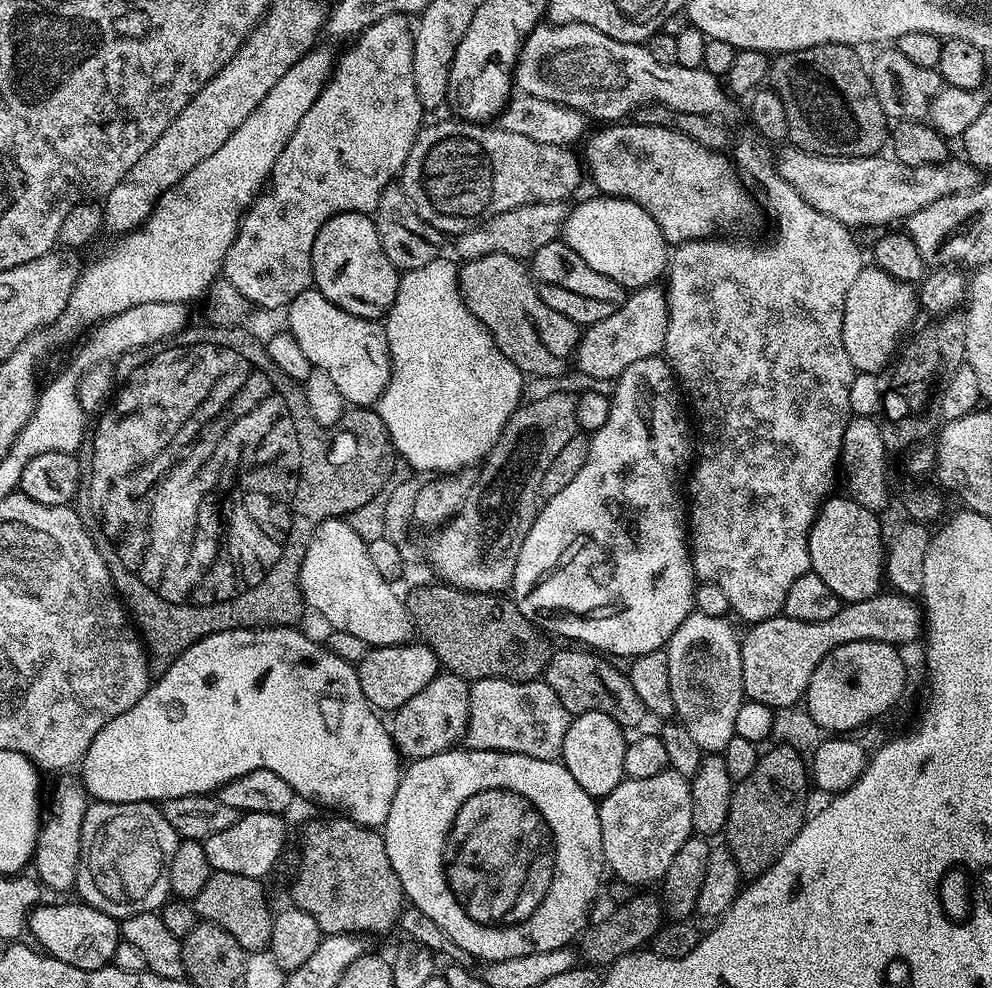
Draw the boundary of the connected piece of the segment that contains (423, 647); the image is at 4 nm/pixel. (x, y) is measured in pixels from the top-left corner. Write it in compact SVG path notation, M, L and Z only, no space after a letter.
M423 642L412 643L373 647L365 651L363 660L359 661L356 673L362 686L362 694L366 694L373 709L385 712L384 714L395 712L406 702L410 702L410 698L414 698L418 690L430 686L430 682L434 682L434 678L440 675L442 665L434 650Z

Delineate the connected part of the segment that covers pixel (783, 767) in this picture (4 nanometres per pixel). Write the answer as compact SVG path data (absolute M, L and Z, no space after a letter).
M776 744L768 752L761 753L760 761L750 770L750 774L744 780L739 781L732 789L730 798L730 810L724 823L722 833L723 843L728 853L734 858L741 877L755 878L760 876L770 866L776 864L776 859L784 853L786 846L790 846L793 838L799 834L806 817L808 808L808 784L810 788L810 768L799 751L785 744Z

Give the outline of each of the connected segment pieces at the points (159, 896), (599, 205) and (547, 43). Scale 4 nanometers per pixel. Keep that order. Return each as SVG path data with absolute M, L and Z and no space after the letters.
M105 800L89 803L82 822L80 865L76 868L75 891L80 892L79 899L117 918L163 908L170 899L170 878L166 874L168 863L180 841L174 826L166 822L155 803L147 800L129 804L111 804Z
M596 194L593 197L569 211L562 233L564 243L572 247L590 270L606 274L606 278L618 282L625 290L657 283L670 263L670 245L658 222L642 206L621 196Z
M541 22L524 38L516 58L514 84L521 93L560 103L596 122L620 122L646 104L661 104L675 112L723 117L729 93L721 77L703 68L660 64L644 44L618 42L585 24Z

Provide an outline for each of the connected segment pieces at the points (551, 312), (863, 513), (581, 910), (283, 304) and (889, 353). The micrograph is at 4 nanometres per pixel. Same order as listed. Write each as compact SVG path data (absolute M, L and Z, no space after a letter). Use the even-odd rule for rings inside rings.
M504 254L483 255L465 261L457 276L465 306L487 327L499 350L520 372L554 378L569 368L579 340L579 325L542 301L523 261Z
M833 494L824 501L812 523L808 535L810 571L822 578L842 602L862 602L879 596L882 591L886 580L886 536L880 533L880 520L877 513L866 510L866 506L858 506L858 502L848 499L847 495Z
M449 750L442 754L434 754L430 758L422 758L421 760L413 760L403 769L400 785L394 794L394 802L390 806L390 814L386 818L382 829L384 837L384 845L386 846L386 854L390 858L390 866L394 866L394 874L398 874L400 885L404 888L404 895L410 901L411 907L422 910L422 914L426 914L426 918L430 918L430 922L434 922L444 931L449 939L453 940L462 950L466 951L480 962L489 960L505 960L506 958L522 958L522 954L534 954L535 952L545 952L546 950L558 950L559 948L569 947L584 932L586 925L589 923L588 911L592 908L592 903L596 900L596 895L600 892L600 875L606 872L604 863L604 851L602 850L602 826L600 825L600 810L597 801L590 794L586 794L586 790L582 790L582 786L578 786L578 782L574 782L574 774L570 774L570 770L566 770L566 766L559 759L539 760L538 758L530 758L522 754L514 754L513 752L473 752L471 750Z
M407 15L384 16L378 22L374 22L368 28L365 28L359 36L355 37L354 42L347 45L348 52L339 53L338 59L335 61L332 74L328 77L328 82L324 89L318 94L318 98L314 102L314 106L310 106L310 110L306 110L306 114L302 114L302 118L298 122L298 130L294 130L294 134L286 142L286 146L282 150L282 154L278 154L278 162L274 162L272 167L272 175L270 177L270 187L267 192L270 197L278 201L278 208L281 212L266 212L266 204L264 199L257 199L244 214L244 219L240 222L240 229L236 231L232 245L226 250L224 258L224 266L222 269L223 279L230 282L230 286L234 286L234 290L238 290L238 294L242 294L248 299L249 305L260 308L280 308L287 309L292 299L298 294L302 294L307 288L313 287L312 283L312 243L318 234L318 230L324 223L328 221L330 216L337 216L339 212L362 212L365 214L375 213L378 206L378 200L382 198L382 194L393 183L392 180L401 175L404 171L404 163L410 154L410 150L414 146L416 136L419 134L422 121L420 119L426 116L425 110L420 104L418 98L418 90L414 82L414 24ZM352 148L352 164L348 165L344 170L344 155L348 149ZM312 192L324 192L321 200L316 200L312 204Z
M866 266L859 272L850 291L846 294L846 306L843 310L843 346L850 357L853 369L857 373L877 375L889 362L893 361L900 343L902 334L911 326L916 312L919 313L919 297L917 289L898 279L892 279L888 274L875 266Z

